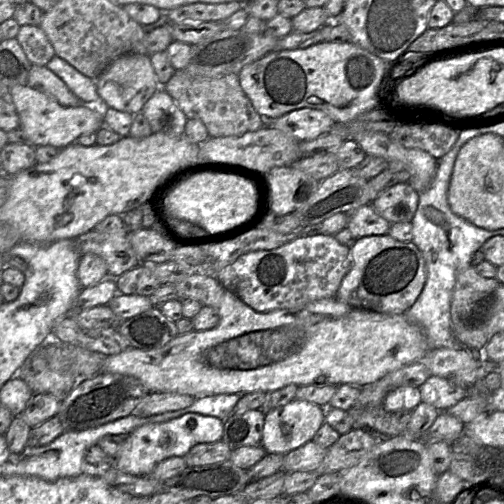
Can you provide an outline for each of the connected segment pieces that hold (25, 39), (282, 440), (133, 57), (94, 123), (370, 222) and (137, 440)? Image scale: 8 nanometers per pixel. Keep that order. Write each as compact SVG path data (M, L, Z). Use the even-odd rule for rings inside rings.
M20 26L16 38L34 65L46 66L56 55L52 43L40 26Z
M293 399L265 414L260 445L267 454L286 454L311 441L328 408Z
M124 54L113 60L96 79L97 93L102 107L135 115L142 111L145 103L161 88L157 80L150 55Z
M26 85L10 88L12 100L19 116L19 128L33 147L53 146L61 150L75 143L86 133L96 133L104 126L102 108L88 104L77 107L64 107L48 95Z
M363 205L348 214L347 228L355 238L388 234L390 223L377 214L371 205Z
M188 413L166 422L142 425L127 435L113 464L124 473L134 476L149 476L153 469L165 459L183 457L197 444L220 441L223 427L223 420L198 413Z

